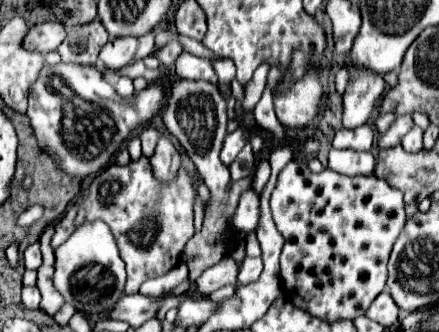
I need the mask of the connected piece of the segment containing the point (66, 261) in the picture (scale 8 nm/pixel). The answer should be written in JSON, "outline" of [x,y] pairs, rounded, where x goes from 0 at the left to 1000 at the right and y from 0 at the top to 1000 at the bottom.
{"outline":[[[219,663],[187,675],[141,741],[123,753],[123,765],[128,765],[123,861],[150,898],[150,910],[169,916],[191,940],[228,946],[246,940],[246,928],[255,928],[282,892],[287,855],[282,789],[269,765],[264,729],[255,723],[255,699],[237,669]]]}

